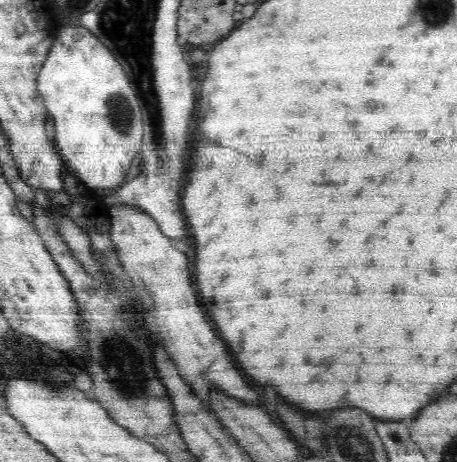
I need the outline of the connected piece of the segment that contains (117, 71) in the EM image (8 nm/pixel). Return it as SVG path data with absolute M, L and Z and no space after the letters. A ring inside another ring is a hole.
M62 25L56 30L55 42L36 82L48 115L53 119L58 153L65 157L68 170L75 171L78 179L93 190L120 188L125 184L131 161L140 153L144 123L134 90L113 53L88 29Z

